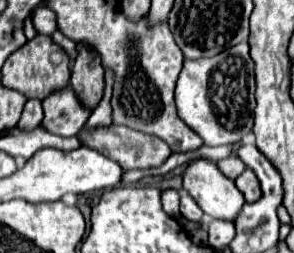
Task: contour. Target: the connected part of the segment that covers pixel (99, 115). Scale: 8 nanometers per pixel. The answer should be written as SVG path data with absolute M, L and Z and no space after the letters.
M106 70L104 95L99 105L95 107L95 111L91 113L91 117L89 117L89 121L87 121L87 127L93 129L93 127L99 127L99 125L109 125L109 121L111 121L110 99L112 97L113 83L113 72Z

